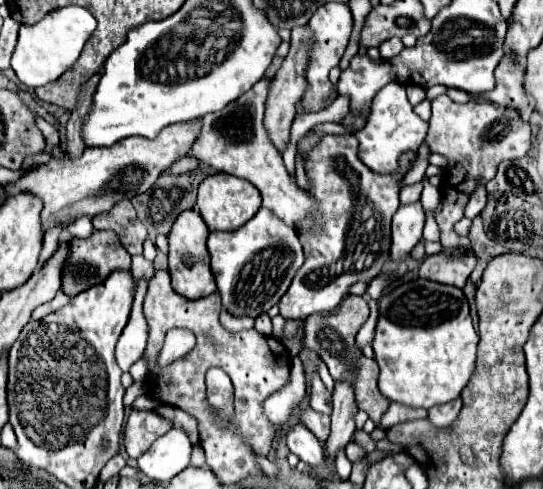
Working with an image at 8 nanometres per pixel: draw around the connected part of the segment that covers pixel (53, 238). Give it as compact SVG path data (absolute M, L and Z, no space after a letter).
M55 227L55 229L51 229L51 231L45 233L45 237L43 237L43 249L41 249L41 255L39 255L37 269L41 269L45 265L45 261L49 261L49 257L59 249L61 233L63 233L61 227Z

